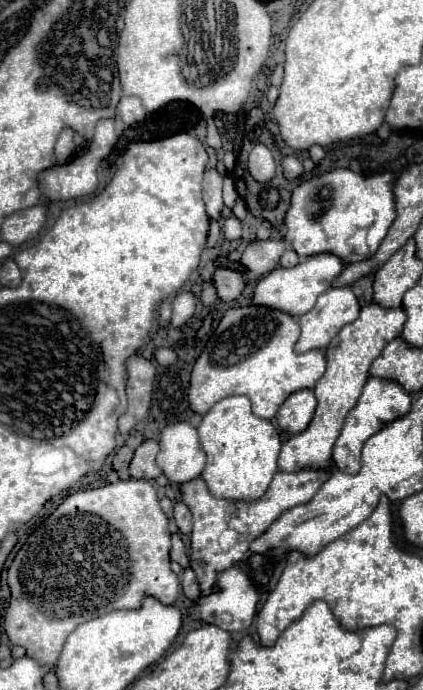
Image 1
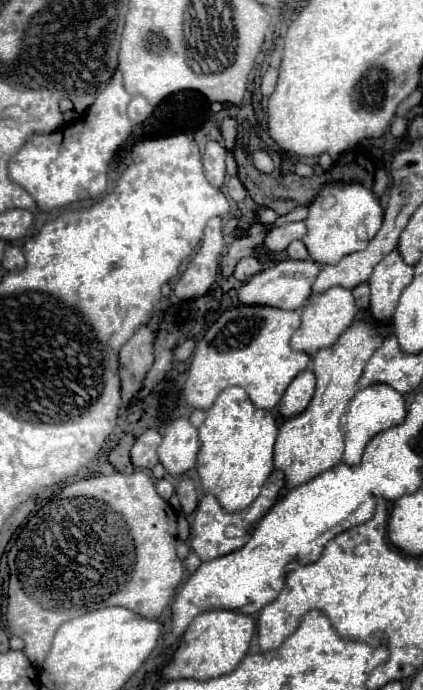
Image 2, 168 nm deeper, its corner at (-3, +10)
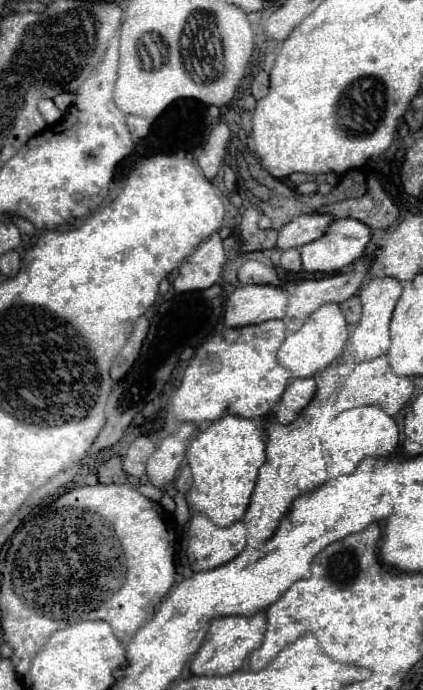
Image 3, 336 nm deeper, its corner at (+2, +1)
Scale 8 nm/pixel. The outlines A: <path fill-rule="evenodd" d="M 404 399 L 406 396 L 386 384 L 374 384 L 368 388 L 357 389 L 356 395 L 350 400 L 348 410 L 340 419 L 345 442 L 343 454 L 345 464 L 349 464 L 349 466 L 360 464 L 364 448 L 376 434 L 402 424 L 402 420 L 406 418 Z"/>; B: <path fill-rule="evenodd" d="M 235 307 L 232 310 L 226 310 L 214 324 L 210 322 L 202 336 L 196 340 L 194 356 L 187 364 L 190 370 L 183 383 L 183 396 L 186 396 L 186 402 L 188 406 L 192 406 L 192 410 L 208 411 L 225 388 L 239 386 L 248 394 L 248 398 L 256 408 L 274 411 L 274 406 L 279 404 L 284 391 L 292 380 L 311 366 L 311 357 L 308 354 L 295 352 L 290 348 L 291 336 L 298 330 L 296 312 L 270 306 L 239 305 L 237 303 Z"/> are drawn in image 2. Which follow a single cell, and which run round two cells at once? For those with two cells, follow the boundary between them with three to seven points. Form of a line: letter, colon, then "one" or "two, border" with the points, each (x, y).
A: one
B: one

